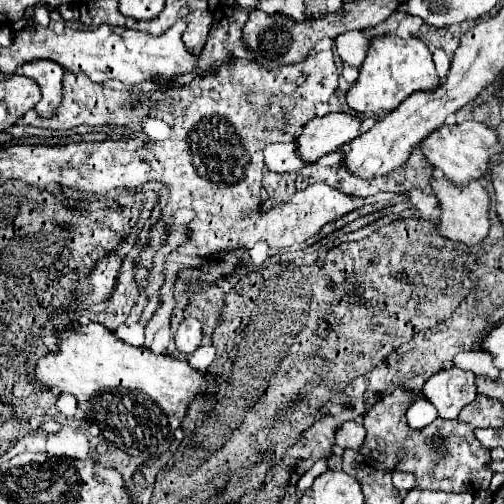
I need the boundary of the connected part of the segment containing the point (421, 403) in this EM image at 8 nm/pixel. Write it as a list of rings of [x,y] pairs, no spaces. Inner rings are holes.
[[[421,392],[415,394],[415,400],[407,410],[407,420],[409,420],[411,428],[425,428],[435,418],[437,418],[437,410],[433,408],[433,404],[427,404],[427,398]]]

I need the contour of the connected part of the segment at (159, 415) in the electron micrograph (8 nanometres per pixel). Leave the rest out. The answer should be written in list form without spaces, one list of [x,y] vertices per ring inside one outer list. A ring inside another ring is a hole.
[[[69,322],[67,326],[59,326],[55,330],[55,336],[59,338],[59,348],[39,358],[35,366],[35,376],[39,384],[53,384],[43,386],[53,394],[73,394],[77,398],[77,406],[87,414],[87,420],[91,424],[97,424],[101,434],[129,456],[155,458],[165,452],[171,446],[173,432],[181,426],[187,406],[191,404],[195,394],[215,394],[215,384],[199,374],[195,368],[191,368],[185,358],[153,354],[147,348],[133,348],[101,324],[89,322],[87,326],[81,326],[77,322]]]

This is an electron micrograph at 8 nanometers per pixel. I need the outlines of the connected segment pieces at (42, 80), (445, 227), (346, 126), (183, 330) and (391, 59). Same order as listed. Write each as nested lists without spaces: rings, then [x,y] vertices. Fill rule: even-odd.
[[[35,60],[25,66],[25,76],[33,78],[43,92],[43,98],[35,106],[35,112],[41,118],[55,116],[63,100],[63,76],[65,76],[63,66],[49,60]]]
[[[433,178],[431,180],[431,188],[433,188],[433,194],[439,200],[439,210],[441,210],[439,222],[435,224],[437,232],[441,236],[457,240],[457,242],[479,244],[487,236],[487,230],[489,230],[489,220],[487,220],[489,194],[483,188],[483,184],[479,180],[473,180],[467,186],[459,188],[451,180],[447,180],[447,178]]]
[[[327,114],[309,120],[297,138],[297,148],[307,162],[339,150],[361,134],[363,118],[357,114]]]
[[[187,316],[179,324],[179,330],[175,334],[175,346],[183,354],[193,354],[199,348],[199,344],[201,344],[201,336],[203,336],[201,322],[191,318],[191,316]]]
[[[375,36],[369,44],[367,58],[359,70],[359,78],[347,92],[347,104],[359,114],[379,114],[397,108],[411,92],[433,90],[439,84],[435,62],[427,44],[417,38]]]

